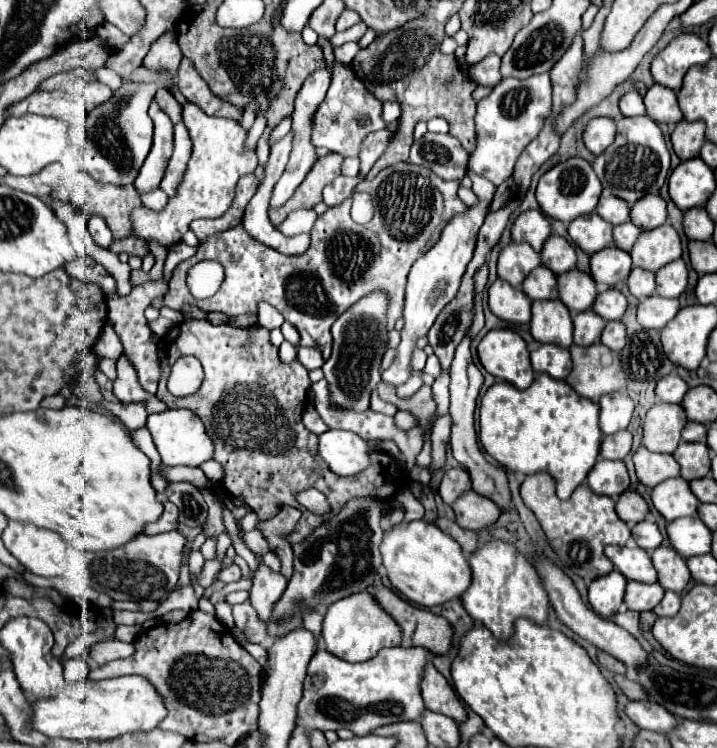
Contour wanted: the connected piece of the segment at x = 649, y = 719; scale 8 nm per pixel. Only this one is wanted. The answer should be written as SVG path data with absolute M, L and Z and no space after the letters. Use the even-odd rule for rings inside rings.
M631 700L625 706L625 714L641 728L653 732L667 732L677 724L677 718L669 714L663 706L651 700Z

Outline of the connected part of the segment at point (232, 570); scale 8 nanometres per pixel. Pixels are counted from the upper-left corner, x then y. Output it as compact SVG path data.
M231 564L229 568L221 570L221 572L217 574L217 578L219 578L221 582L237 582L237 580L241 578L241 568L239 568L237 564Z

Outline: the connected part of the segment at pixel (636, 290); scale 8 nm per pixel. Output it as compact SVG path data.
M633 268L627 278L627 284L629 284L629 292L639 300L655 294L655 274L651 274L649 270Z

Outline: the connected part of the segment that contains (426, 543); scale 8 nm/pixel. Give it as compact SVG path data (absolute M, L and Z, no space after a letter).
M425 520L391 526L381 540L381 556L391 584L411 602L425 608L459 598L471 584L471 570L461 546L449 534Z

